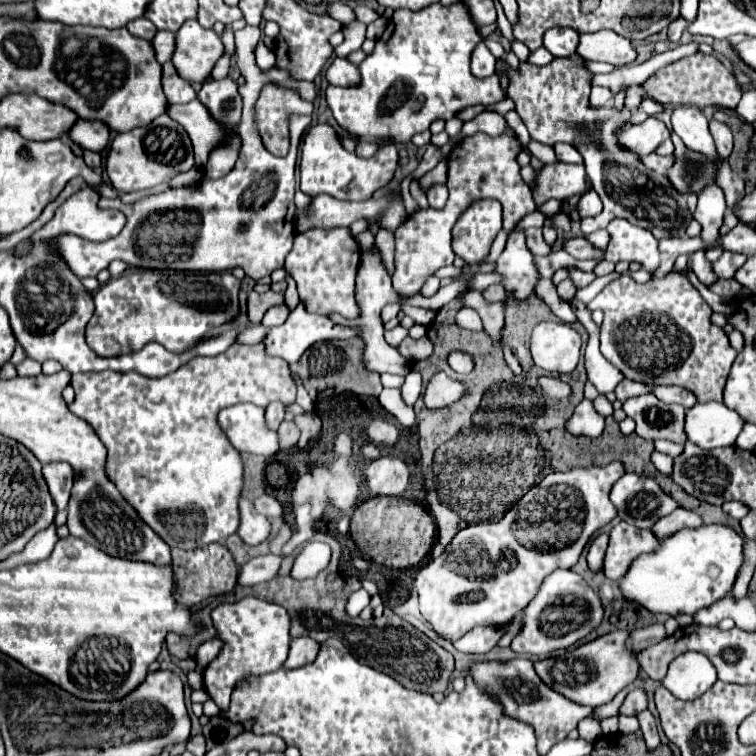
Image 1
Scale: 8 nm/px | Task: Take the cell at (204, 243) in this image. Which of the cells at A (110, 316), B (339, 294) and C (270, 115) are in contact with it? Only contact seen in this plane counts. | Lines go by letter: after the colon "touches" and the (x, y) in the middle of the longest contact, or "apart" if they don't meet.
A: touches (192, 270)
B: touches (290, 251)
C: touches (288, 119)

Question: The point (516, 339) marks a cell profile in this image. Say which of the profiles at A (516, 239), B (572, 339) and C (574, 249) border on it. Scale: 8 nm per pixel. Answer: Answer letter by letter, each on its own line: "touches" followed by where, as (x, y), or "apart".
A: touches (526, 299)
B: touches (530, 353)
C: apart

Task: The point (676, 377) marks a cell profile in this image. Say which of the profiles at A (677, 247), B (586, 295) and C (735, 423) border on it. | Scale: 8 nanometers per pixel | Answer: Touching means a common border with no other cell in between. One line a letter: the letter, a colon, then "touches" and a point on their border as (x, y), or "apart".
A: touches (672, 267)
B: touches (603, 288)
C: touches (710, 401)

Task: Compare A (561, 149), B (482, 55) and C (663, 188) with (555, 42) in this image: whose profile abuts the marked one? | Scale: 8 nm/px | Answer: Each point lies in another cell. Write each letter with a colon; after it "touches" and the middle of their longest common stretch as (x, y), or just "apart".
A: apart
B: apart
C: touches (566, 55)

